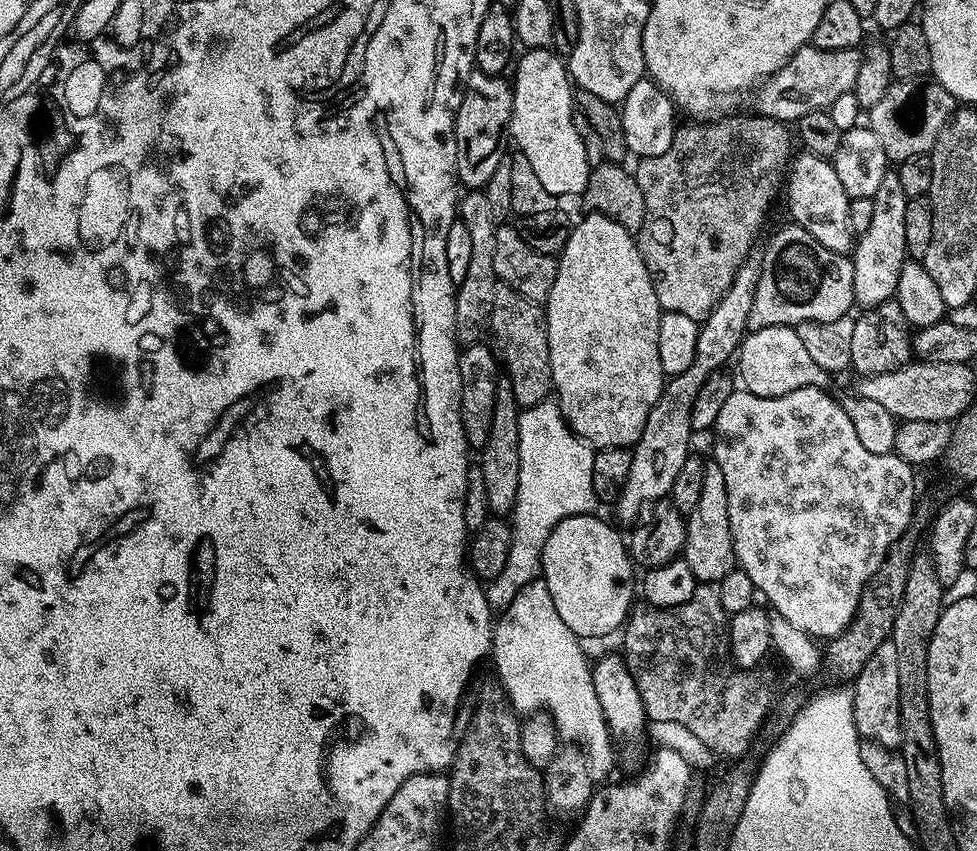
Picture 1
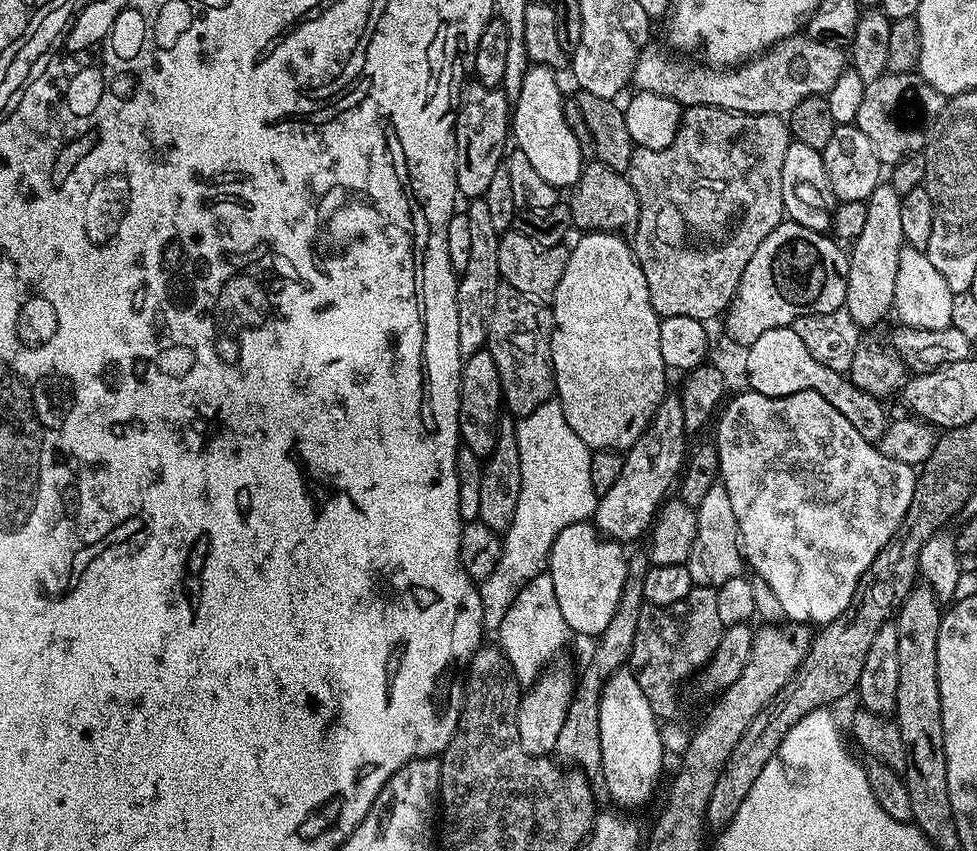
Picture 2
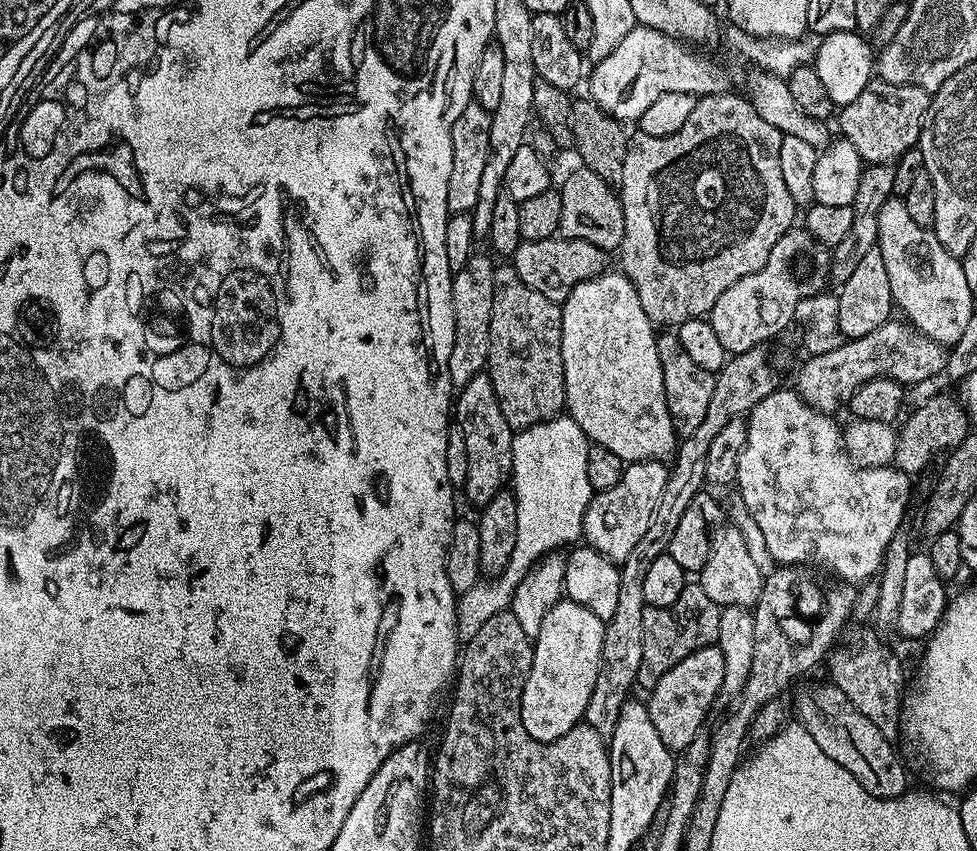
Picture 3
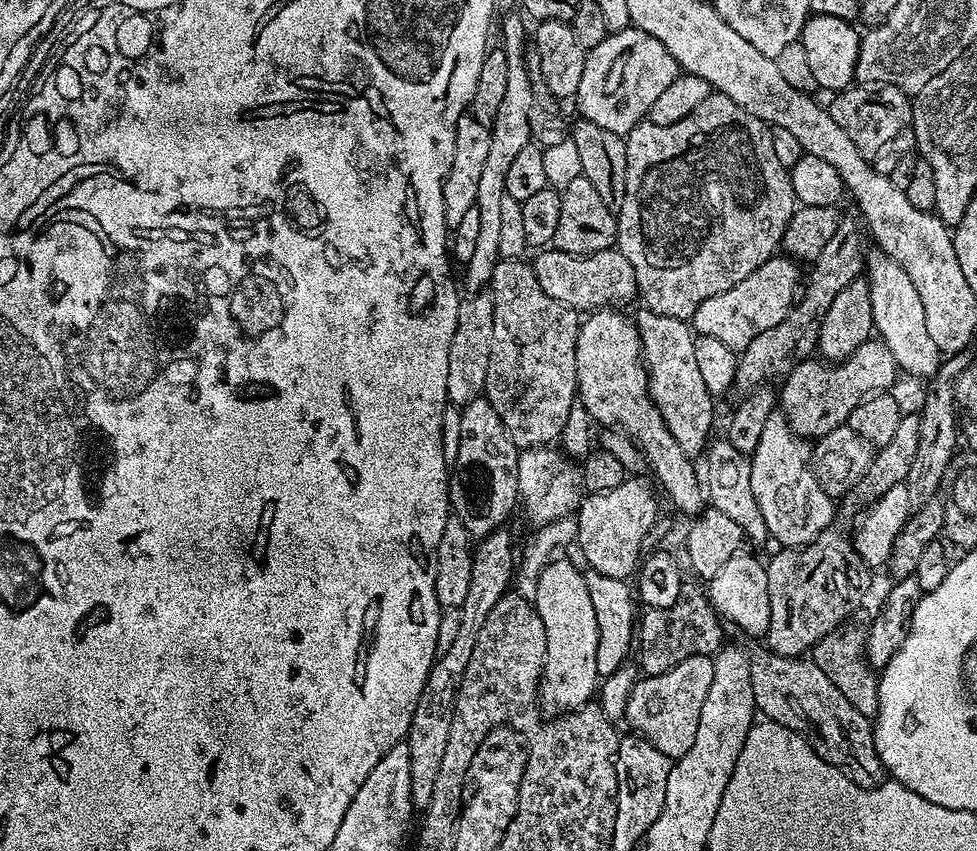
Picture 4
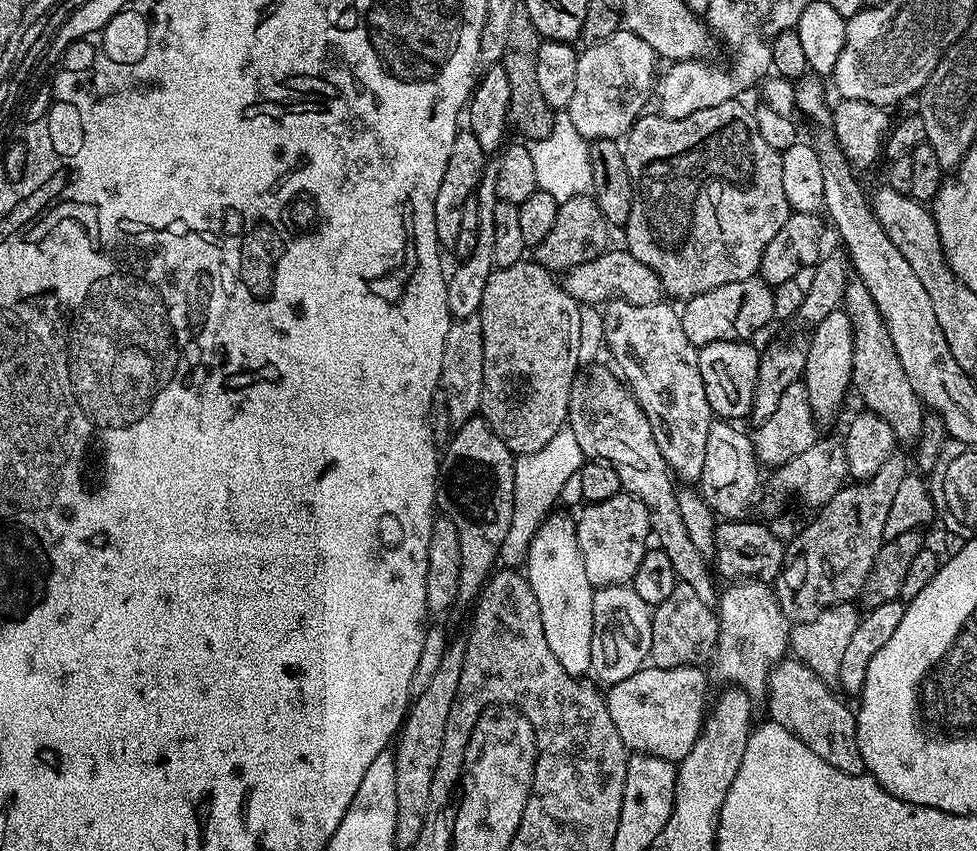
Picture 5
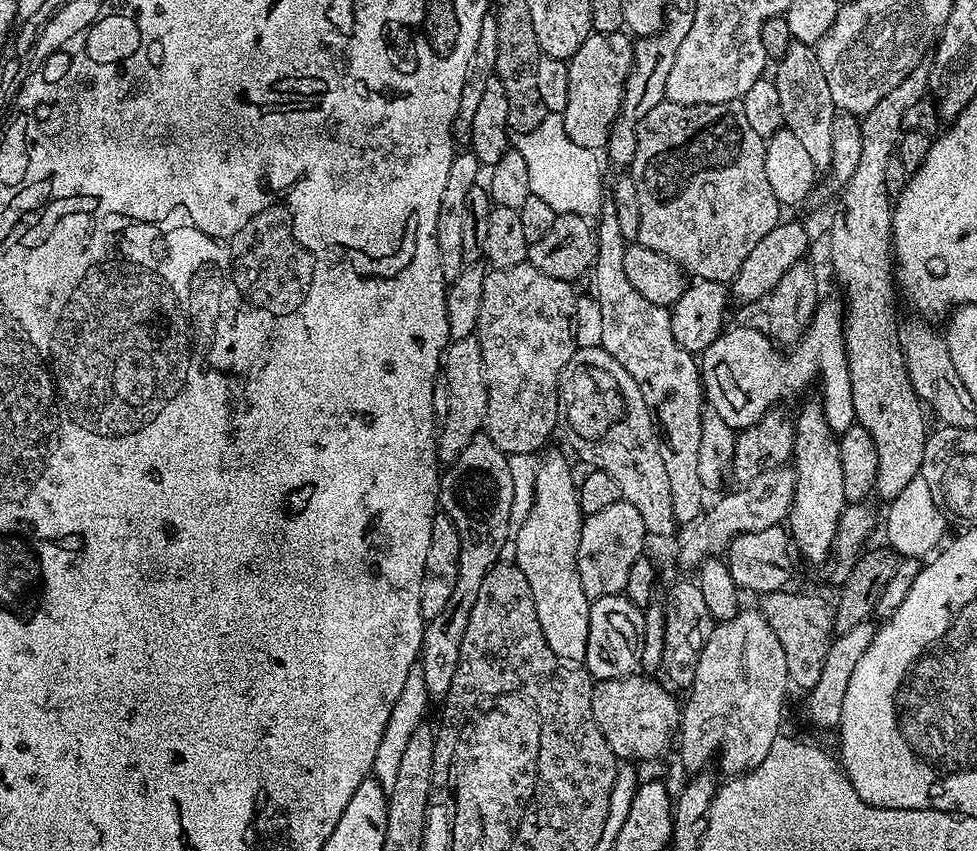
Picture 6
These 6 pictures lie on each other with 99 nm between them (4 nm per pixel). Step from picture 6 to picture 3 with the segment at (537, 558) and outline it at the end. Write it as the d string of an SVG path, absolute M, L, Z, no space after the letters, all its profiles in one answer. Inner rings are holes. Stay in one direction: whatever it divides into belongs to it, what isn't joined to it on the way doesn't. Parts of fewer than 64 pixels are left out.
M567 598L557 601L546 618L542 618L542 626L534 637L532 665L524 683L520 703L522 726L526 726L526 734L530 734L530 738L543 744L554 742L584 720L584 711L590 702L590 694L594 691L594 682L597 681L599 664L602 662L604 629L605 621L600 620L598 614Z

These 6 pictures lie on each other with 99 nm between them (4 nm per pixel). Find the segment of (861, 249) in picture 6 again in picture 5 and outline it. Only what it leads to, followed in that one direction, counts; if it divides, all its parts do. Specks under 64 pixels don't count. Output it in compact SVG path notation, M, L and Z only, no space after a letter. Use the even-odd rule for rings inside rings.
M852 278L845 285L842 310L848 315L852 330L852 383L864 399L863 407L884 416L897 441L918 439L924 428L926 409L914 394L914 386L910 386L910 378L906 378L906 370L902 370L902 361L898 359L898 350L894 350L890 330L886 330L886 322L861 280Z

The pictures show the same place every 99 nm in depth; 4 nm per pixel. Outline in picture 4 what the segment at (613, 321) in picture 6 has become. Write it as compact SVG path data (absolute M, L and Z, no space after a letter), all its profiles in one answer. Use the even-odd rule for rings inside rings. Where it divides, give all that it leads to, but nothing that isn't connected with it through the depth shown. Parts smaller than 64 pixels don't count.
M647 310L635 313L634 323L640 335L640 350L648 369L648 392L658 406L674 442L682 446L687 456L696 458L710 442L712 432L712 403L714 397L706 390L698 358L694 358L694 332L685 321L666 318Z

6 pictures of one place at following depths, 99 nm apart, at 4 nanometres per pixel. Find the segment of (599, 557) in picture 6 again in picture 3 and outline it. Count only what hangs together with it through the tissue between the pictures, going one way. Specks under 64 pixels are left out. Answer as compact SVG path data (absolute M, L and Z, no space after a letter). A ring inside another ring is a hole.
M639 460L625 467L622 478L618 478L610 490L595 493L584 515L582 536L587 547L598 550L607 560L624 561L650 525L655 504L666 486L669 469L667 463L658 460Z

